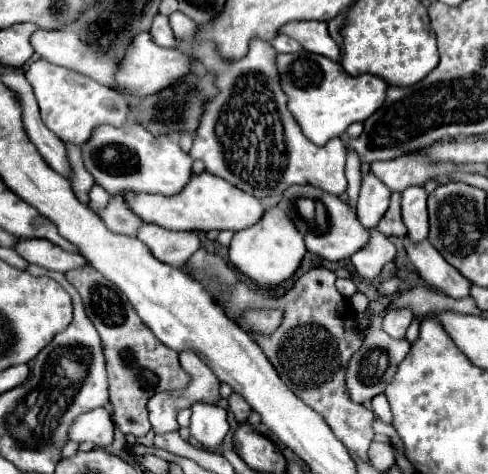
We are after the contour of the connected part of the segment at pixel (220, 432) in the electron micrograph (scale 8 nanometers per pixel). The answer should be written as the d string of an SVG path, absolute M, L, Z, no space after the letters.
M203 402L193 404L191 410L193 410L189 426L191 436L205 448L215 450L229 432L227 412L215 404L203 404Z

